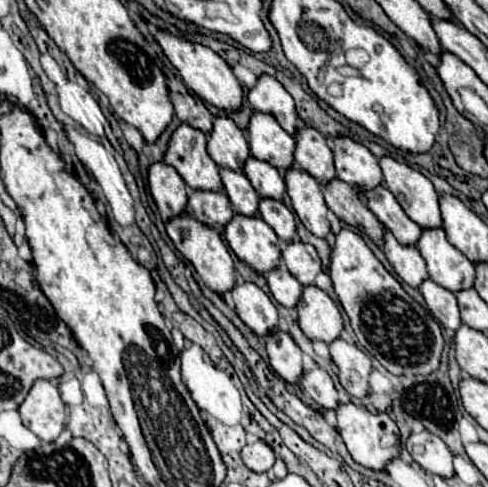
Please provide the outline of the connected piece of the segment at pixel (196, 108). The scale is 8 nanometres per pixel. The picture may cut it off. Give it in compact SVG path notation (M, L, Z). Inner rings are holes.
M172 94L172 102L174 102L174 108L176 108L176 116L204 132L206 136L212 132L212 124L214 124L214 116L210 114L210 110L206 108L206 104L198 98L198 96L184 96L184 94Z

